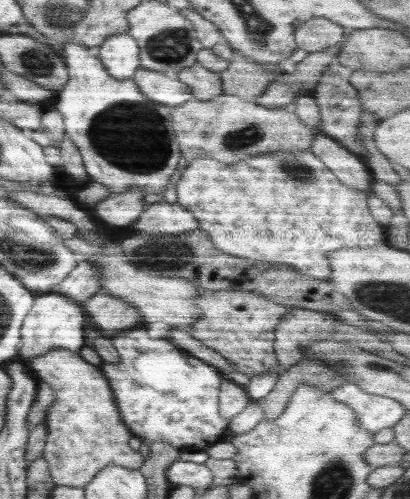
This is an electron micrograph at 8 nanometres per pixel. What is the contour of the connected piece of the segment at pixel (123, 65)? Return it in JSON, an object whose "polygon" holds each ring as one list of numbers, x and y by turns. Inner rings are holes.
{"polygon":[[128,33,110,35,95,50,99,61,114,79,133,79,140,68,139,47]]}

